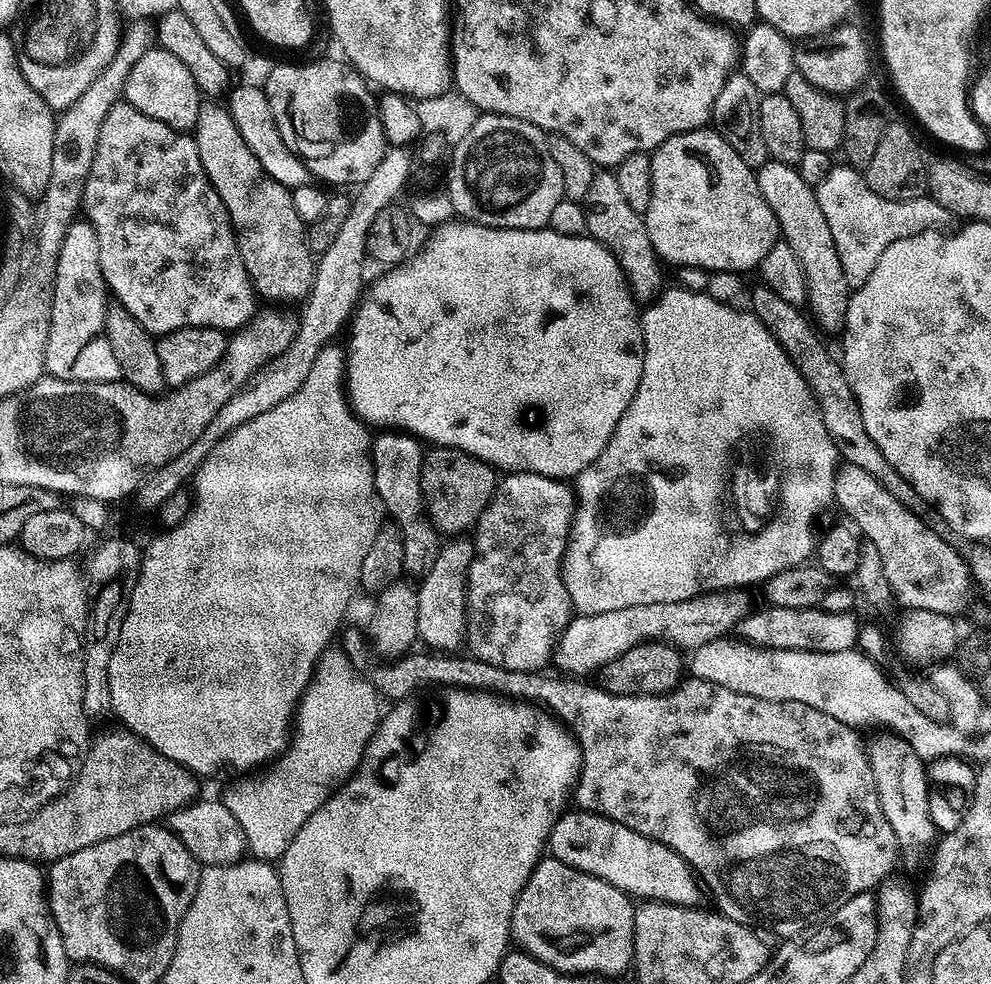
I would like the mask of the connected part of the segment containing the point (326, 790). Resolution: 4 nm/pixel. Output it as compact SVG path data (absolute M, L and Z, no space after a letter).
M330 646L320 656L319 662L316 663L316 668L312 672L312 680L306 686L306 690L300 695L300 702L296 705L296 711L294 713L294 727L290 732L290 743L274 761L276 768L269 767L267 769L268 776L252 776L256 774L248 774L245 780L236 780L228 789L225 790L223 796L223 803L226 806L226 810L230 810L230 814L234 814L234 818L238 818L238 822L242 824L242 834L246 834L246 842L248 843L248 852L257 860L263 860L265 862L279 862L281 858L286 854L286 850L290 846L290 842L294 842L294 834L298 834L298 830L302 830L302 825L306 823L306 818L310 818L310 814L314 814L314 810L318 810L318 806L322 806L327 802L332 793L348 780L356 767L360 764L362 754L366 750L366 746L370 742L372 735L376 733L376 726L382 719L382 705L381 697L378 695L376 687L372 685L371 679L366 678L360 673L361 669L357 665L352 663L352 659L348 657L347 652L343 647Z

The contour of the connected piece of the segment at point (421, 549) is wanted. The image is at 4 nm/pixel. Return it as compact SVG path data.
M384 430L371 441L374 486L380 496L380 503L384 505L385 513L390 517L391 523L399 527L402 534L405 573L409 577L416 576L415 578L430 574L430 566L434 566L434 561L438 559L442 543L441 533L432 525L428 519L428 512L424 509L420 481L424 453L421 441L405 432Z

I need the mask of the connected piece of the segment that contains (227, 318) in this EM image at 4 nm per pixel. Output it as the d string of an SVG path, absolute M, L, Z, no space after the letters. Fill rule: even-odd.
M127 102L110 106L109 113L106 114L106 122L102 122L98 130L98 146L94 150L94 162L90 166L90 174L86 182L82 212L98 238L98 262L111 299L115 303L126 306L126 310L134 314L137 322L142 322L144 329L153 338L183 328L216 328L219 332L228 334L247 324L256 315L258 311L256 289L253 288L252 279L248 277L248 271L242 262L242 254L236 245L236 235L226 206L222 198L218 198L212 183L206 178L206 170L202 170L202 158L198 158L195 135L174 130L166 126L166 122L158 122L158 118L146 118L142 110L134 110L134 106L130 106Z

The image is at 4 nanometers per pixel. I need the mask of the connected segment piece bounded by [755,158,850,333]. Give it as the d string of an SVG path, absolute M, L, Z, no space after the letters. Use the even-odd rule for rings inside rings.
M771 158L761 168L755 169L755 173L762 198L766 198L766 206L770 206L770 210L774 210L774 218L778 218L781 237L790 250L794 250L794 258L798 258L804 271L808 287L806 304L812 307L811 319L825 333L839 333L844 326L850 289L842 274L842 262L838 262L838 250L834 250L830 226L826 226L822 206L818 206L815 187L802 178L799 167Z

